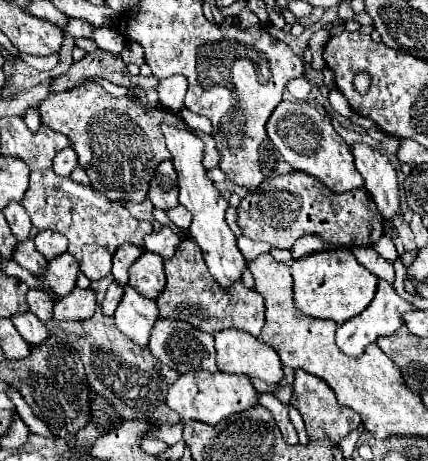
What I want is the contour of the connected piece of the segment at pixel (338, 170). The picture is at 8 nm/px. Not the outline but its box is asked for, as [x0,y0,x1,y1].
[266,101,364,193]

